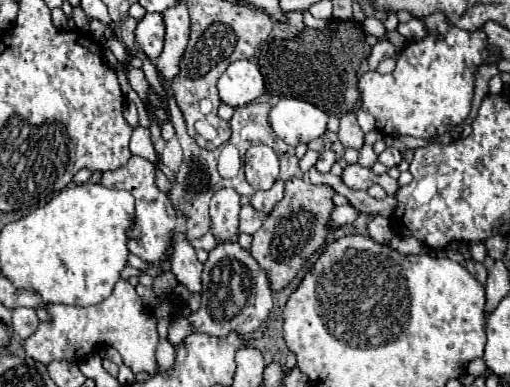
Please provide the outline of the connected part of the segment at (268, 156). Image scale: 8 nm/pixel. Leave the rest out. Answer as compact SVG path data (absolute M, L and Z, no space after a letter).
M253 145L245 153L245 177L253 189L269 189L279 177L279 157L269 145Z

